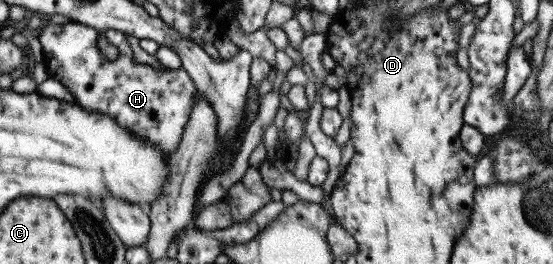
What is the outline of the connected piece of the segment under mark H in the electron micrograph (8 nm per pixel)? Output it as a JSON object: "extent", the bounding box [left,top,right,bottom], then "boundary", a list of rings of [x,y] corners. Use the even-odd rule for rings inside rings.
{"extent":[36,22,196,154],"boundary":[[[73,22],[59,25],[49,23],[36,34],[42,48],[42,62],[48,72],[48,77],[62,84],[83,110],[98,112],[116,120],[119,127],[135,134],[137,139],[157,145],[163,154],[171,154],[177,150],[177,144],[181,143],[185,123],[190,119],[194,92],[196,92],[193,81],[181,67],[159,71],[151,65],[135,62],[125,35],[115,29],[95,30],[84,24]],[[99,37],[103,37],[117,49],[116,57],[112,61],[108,61],[97,48]]]}

